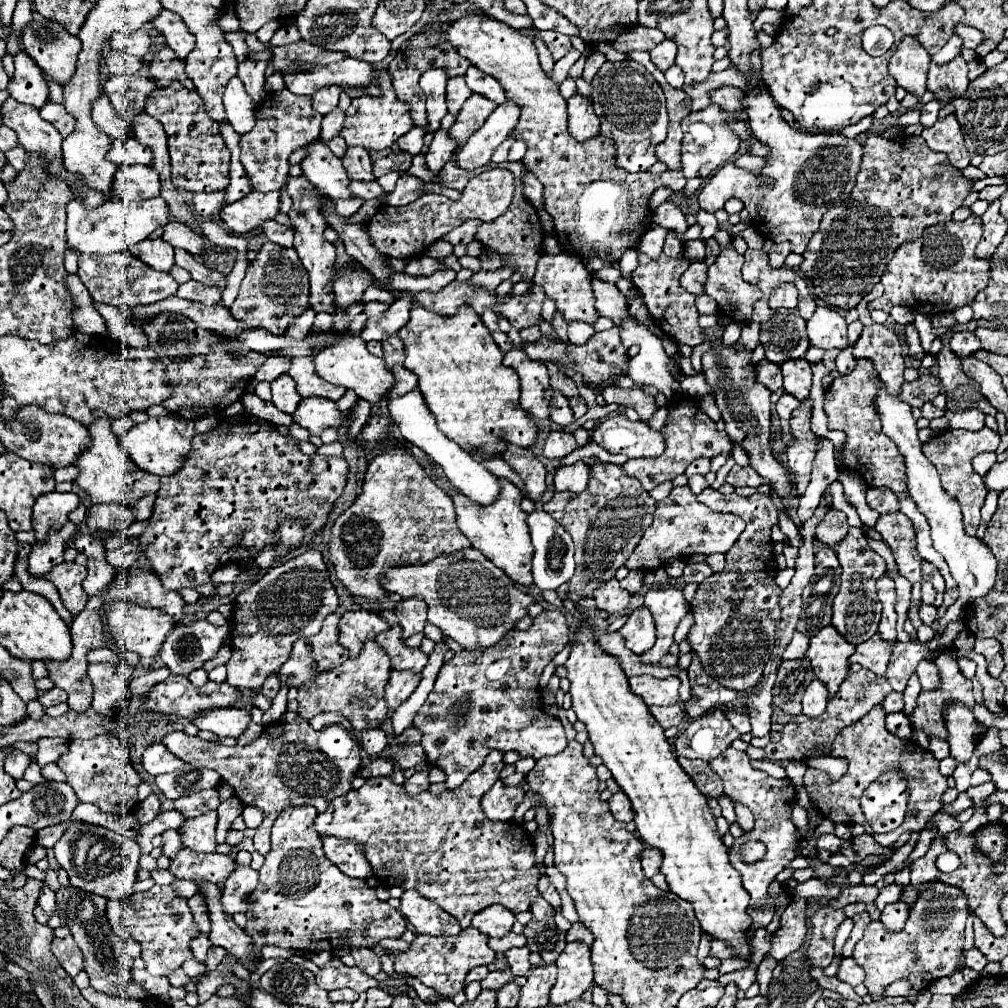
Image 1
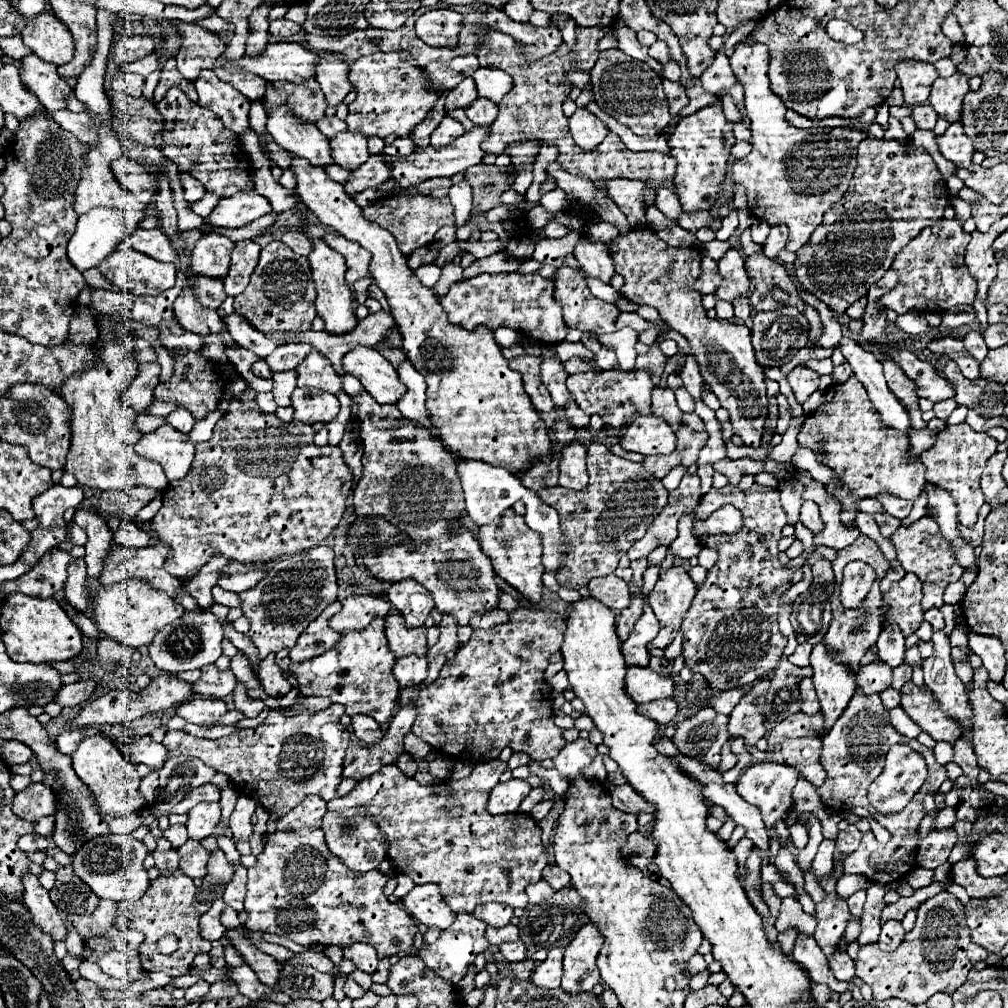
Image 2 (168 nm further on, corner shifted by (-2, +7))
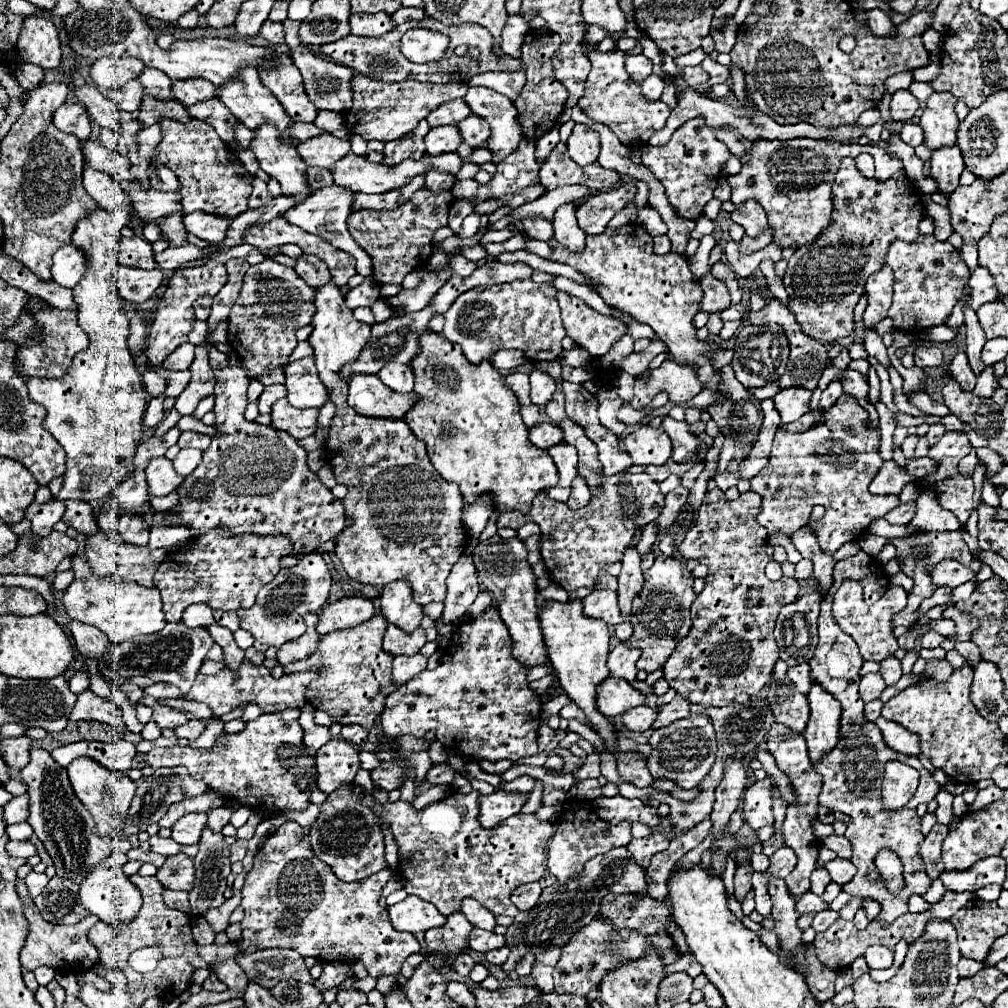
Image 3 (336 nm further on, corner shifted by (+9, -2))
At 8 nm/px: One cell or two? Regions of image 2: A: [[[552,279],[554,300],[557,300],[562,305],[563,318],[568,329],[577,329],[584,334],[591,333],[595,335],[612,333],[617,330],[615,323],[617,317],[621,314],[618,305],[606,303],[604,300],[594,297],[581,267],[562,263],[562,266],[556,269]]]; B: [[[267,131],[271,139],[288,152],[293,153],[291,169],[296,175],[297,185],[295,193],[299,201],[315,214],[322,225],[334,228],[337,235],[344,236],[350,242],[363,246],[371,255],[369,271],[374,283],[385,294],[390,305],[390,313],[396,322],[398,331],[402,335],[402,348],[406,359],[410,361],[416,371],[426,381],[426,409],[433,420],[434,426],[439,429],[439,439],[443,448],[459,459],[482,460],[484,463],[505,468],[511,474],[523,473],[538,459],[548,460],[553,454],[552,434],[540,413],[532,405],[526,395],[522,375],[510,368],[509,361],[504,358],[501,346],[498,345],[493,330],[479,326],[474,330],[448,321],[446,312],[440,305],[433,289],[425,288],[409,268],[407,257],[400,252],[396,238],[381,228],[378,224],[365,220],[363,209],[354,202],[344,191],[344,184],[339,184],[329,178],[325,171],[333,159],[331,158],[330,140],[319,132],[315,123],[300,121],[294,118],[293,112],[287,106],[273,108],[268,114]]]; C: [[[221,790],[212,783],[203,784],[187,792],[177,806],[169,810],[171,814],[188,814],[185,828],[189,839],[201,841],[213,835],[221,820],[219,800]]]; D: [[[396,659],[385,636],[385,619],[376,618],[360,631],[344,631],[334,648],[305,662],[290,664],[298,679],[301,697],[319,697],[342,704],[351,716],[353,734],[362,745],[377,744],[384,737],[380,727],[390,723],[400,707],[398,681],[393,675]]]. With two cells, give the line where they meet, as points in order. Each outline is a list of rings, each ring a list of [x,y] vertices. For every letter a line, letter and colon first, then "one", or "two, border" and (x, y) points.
A: one
B: two, border (293, 155), (307, 159), (313, 165), (324, 169)
C: two, border (218, 803), (214, 801), (201, 801), (186, 813)
D: two, border (352, 717), (357, 713), (361, 713), (369, 715), (380, 724)

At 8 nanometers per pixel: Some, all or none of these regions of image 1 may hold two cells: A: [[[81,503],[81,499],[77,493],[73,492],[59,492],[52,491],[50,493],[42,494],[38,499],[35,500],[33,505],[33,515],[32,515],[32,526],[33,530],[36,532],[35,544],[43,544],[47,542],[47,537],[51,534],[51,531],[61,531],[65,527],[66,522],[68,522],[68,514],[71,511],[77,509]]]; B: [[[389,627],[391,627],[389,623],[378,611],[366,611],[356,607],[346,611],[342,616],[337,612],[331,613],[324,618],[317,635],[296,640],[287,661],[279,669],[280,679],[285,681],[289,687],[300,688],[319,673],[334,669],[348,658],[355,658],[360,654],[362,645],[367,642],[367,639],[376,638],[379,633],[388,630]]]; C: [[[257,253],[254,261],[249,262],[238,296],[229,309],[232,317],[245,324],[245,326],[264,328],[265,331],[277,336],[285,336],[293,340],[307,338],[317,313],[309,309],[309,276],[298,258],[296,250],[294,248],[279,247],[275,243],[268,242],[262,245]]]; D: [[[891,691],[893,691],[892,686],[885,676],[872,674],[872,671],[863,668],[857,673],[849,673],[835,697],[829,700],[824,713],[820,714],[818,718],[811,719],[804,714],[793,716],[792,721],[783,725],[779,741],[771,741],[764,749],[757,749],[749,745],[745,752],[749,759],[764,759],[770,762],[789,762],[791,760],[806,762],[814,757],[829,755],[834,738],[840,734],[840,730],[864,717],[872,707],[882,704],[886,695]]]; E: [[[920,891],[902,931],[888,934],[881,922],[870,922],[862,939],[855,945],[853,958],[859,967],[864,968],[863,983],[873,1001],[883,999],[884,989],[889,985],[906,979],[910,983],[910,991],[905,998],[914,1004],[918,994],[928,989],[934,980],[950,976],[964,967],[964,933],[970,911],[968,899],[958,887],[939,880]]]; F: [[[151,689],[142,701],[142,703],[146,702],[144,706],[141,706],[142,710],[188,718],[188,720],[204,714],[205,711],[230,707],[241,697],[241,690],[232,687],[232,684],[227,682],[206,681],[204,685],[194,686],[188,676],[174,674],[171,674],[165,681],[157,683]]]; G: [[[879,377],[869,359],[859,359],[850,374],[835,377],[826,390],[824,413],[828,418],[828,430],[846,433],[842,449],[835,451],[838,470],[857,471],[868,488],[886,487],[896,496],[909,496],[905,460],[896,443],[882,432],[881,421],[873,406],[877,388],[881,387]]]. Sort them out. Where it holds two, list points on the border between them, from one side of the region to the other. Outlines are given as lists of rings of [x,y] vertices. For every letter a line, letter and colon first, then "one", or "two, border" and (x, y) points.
A: one
B: two, border (341, 616), (337, 623), (337, 639), (347, 651), (349, 657)
C: two, border (309, 309), (306, 309), (292, 321), (285, 331), (285, 335)
D: one
E: one
F: one
G: one

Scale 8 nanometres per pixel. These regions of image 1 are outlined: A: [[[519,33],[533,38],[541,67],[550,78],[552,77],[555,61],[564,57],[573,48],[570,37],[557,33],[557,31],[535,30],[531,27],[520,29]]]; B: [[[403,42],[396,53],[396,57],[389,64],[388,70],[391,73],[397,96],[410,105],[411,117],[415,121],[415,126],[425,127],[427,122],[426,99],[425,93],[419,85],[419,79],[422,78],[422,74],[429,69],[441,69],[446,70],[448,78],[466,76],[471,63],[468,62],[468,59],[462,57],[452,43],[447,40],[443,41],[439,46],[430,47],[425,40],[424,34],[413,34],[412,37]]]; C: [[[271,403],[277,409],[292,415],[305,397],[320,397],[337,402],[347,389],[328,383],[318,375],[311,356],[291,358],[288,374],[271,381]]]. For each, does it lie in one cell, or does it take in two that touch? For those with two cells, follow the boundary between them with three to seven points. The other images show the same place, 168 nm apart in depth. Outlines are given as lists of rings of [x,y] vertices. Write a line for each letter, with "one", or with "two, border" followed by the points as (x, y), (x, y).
A: two, border (533, 38), (538, 37), (544, 43), (554, 61)
B: one
C: two, border (289, 374), (295, 383), (295, 389), (303, 397)

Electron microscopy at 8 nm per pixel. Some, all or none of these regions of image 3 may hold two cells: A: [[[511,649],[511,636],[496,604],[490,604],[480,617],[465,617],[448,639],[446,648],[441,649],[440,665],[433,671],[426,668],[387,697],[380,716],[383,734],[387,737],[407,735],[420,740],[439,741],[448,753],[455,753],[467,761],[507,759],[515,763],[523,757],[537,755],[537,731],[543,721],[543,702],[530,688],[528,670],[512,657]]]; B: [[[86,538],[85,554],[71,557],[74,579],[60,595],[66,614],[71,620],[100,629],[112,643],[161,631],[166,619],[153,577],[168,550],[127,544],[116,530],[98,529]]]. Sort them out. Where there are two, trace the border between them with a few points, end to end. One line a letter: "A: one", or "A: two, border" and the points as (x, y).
A: one
B: two, border (85, 554), (96, 576), (114, 575), (143, 586), (153, 586)

